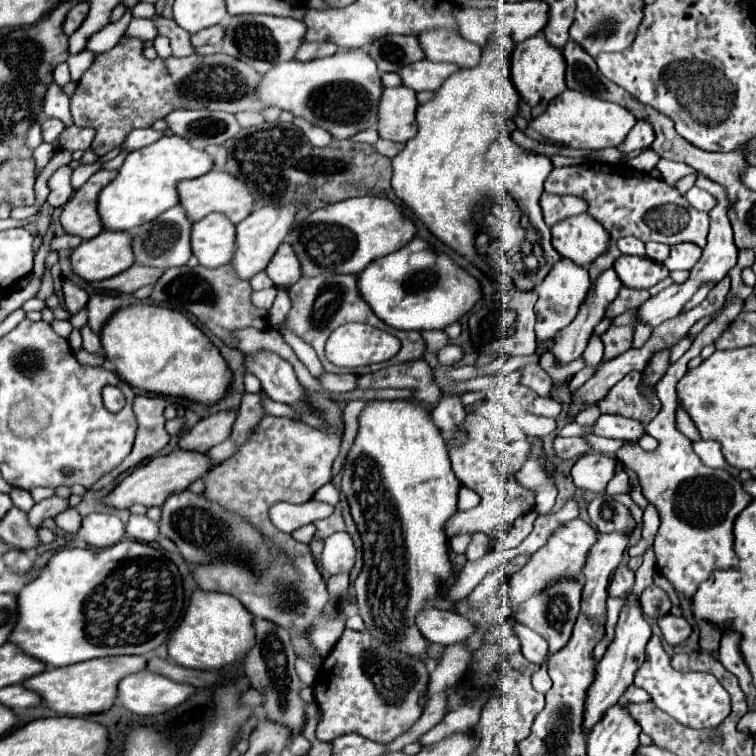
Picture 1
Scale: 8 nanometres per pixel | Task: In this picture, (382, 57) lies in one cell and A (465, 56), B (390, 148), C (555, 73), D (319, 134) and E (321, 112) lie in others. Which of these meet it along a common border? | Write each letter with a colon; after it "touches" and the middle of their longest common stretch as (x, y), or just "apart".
A: touches (421, 48)
B: apart
C: apart
D: apart
E: touches (373, 60)

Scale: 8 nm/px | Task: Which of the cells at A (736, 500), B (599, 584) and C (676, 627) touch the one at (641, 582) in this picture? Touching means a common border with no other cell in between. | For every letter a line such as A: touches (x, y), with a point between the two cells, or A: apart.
A: touches (655, 558)
B: apart
C: apart

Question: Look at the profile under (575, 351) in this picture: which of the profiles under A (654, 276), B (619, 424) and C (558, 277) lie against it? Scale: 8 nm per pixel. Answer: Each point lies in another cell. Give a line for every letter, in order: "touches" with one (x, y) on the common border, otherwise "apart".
A: touches (617, 276)
B: apart
C: touches (576, 313)

